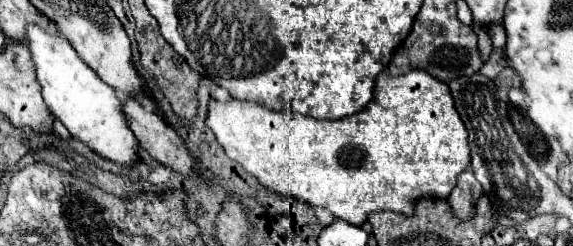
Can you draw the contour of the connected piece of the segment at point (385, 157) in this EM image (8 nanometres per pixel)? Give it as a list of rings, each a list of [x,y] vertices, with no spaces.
[[[412,70],[408,74],[402,76],[390,76],[390,74],[380,74],[376,78],[376,94],[370,100],[370,104],[352,116],[346,116],[342,120],[314,120],[310,116],[302,116],[298,112],[272,112],[264,106],[252,104],[252,102],[238,102],[238,100],[230,100],[230,102],[210,102],[208,108],[208,118],[206,118],[206,126],[216,134],[216,140],[220,142],[220,146],[226,150],[226,156],[234,162],[238,162],[248,174],[252,174],[266,190],[276,192],[284,198],[296,198],[302,200],[314,208],[326,208],[330,210],[336,218],[342,218],[354,226],[362,226],[368,218],[368,214],[372,212],[382,212],[382,210],[390,210],[390,212],[400,212],[406,216],[414,214],[414,208],[418,204],[418,200],[422,198],[440,198],[446,200],[450,196],[450,192],[454,190],[454,186],[458,184],[458,176],[462,172],[466,172],[466,168],[470,168],[470,148],[468,148],[468,134],[466,128],[458,116],[458,112],[454,110],[454,100],[450,96],[450,90],[444,82],[436,82],[436,78],[432,74],[428,74],[426,70]]]

